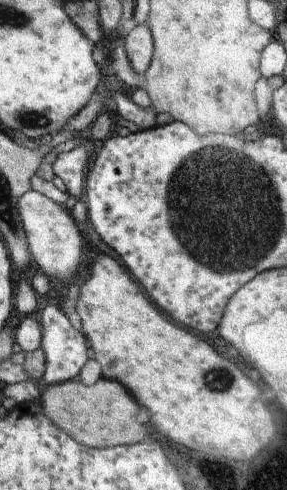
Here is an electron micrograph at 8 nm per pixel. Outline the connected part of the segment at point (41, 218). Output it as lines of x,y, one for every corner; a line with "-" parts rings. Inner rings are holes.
35,190
26,193
19,205
26,233
29,233
30,249
33,250
33,257
40,271
54,281
62,281
62,283
72,281
82,267
87,239
82,235
82,229
72,212
68,211
68,208
64,209
48,195

